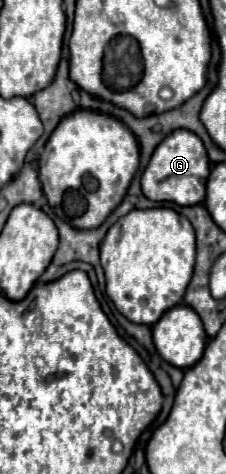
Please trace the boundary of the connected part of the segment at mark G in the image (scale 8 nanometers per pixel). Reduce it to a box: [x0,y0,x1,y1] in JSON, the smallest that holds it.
[142,130,210,206]

